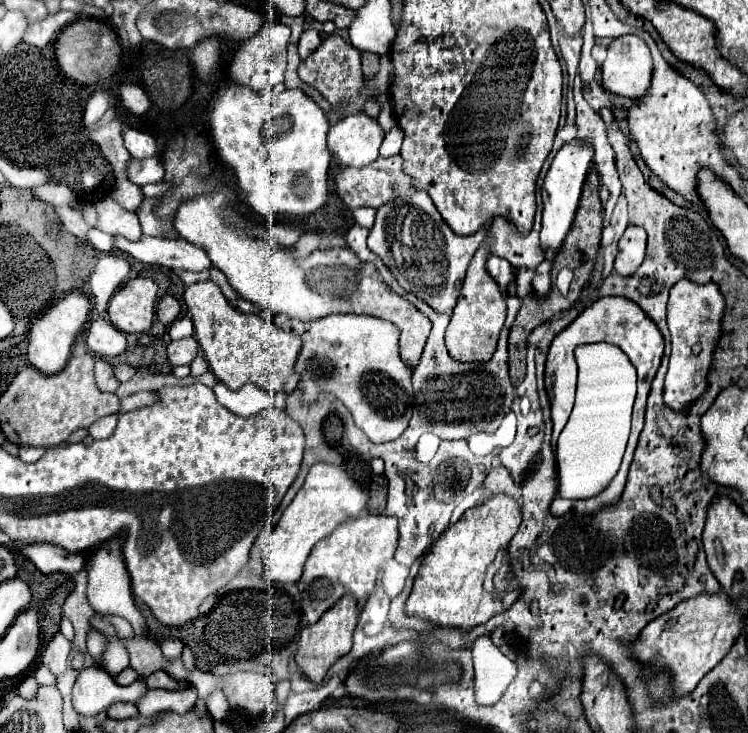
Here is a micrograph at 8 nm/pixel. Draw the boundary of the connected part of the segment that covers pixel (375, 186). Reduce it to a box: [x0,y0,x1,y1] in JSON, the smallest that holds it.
[335,154,417,210]

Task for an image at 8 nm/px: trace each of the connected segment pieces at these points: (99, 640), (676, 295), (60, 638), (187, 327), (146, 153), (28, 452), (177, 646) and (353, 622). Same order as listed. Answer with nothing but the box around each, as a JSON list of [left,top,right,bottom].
[[87,630,109,660],[663,280,723,410],[41,632,71,676],[169,316,195,340],[123,128,157,160],[19,446,45,462],[160,639,184,660],[295,594,357,684]]

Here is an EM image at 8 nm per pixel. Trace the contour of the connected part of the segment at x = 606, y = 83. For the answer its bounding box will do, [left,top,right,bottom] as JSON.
[601,36,651,98]

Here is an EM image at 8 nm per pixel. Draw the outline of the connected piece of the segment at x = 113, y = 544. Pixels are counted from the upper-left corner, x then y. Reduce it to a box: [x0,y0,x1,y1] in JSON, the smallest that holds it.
[87,540,145,636]

